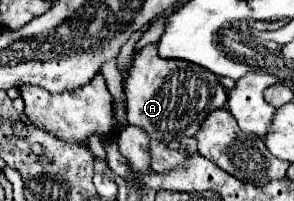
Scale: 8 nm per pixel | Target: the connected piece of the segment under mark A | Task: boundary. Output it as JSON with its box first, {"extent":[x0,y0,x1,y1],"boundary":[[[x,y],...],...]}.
{"extent":[125,43,227,143],"boundary":[[[149,43],[133,55],[125,79],[127,123],[139,125],[139,129],[143,129],[151,139],[169,143],[173,139],[195,135],[199,125],[207,119],[207,113],[227,105],[227,91],[219,83],[219,77],[207,73],[207,69],[191,65],[189,61],[163,59],[159,57],[157,47],[157,43]]]}

